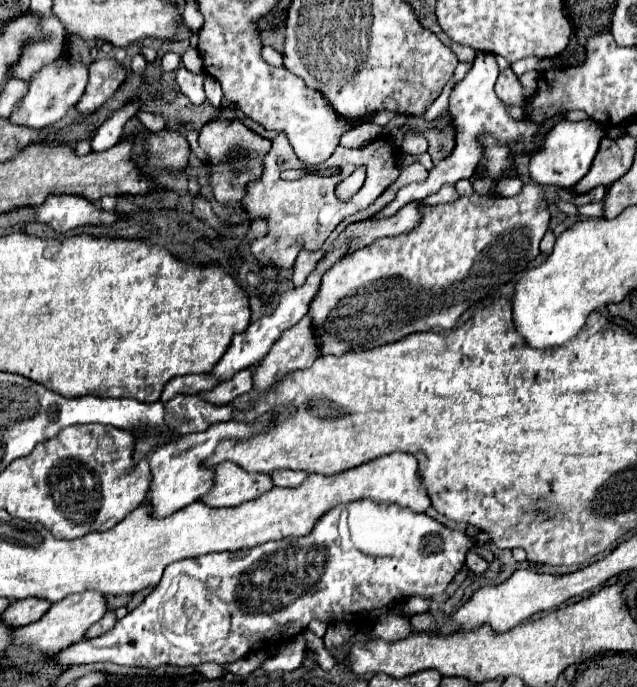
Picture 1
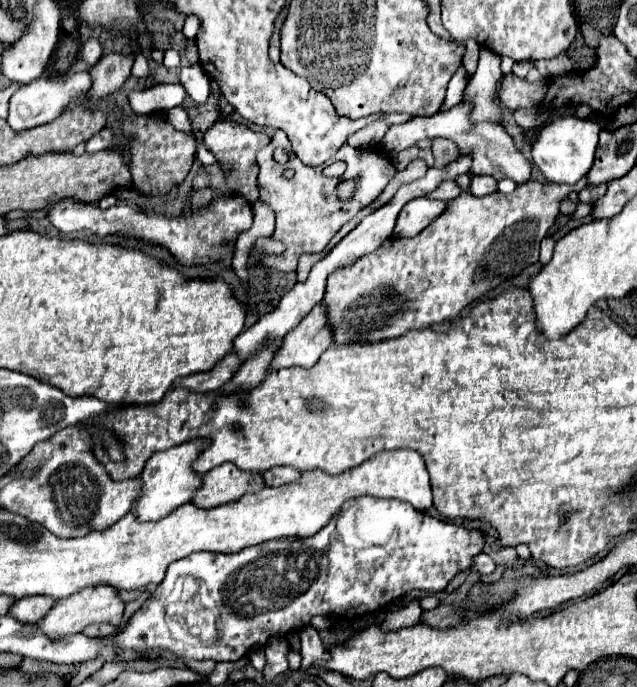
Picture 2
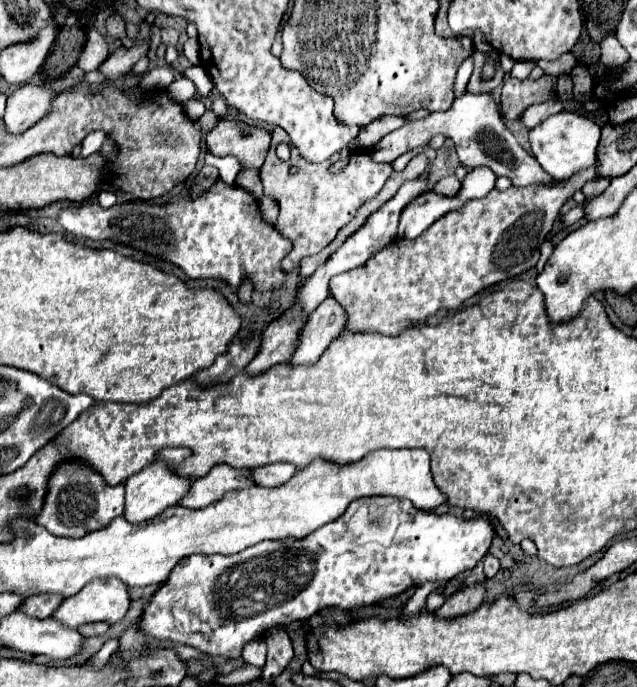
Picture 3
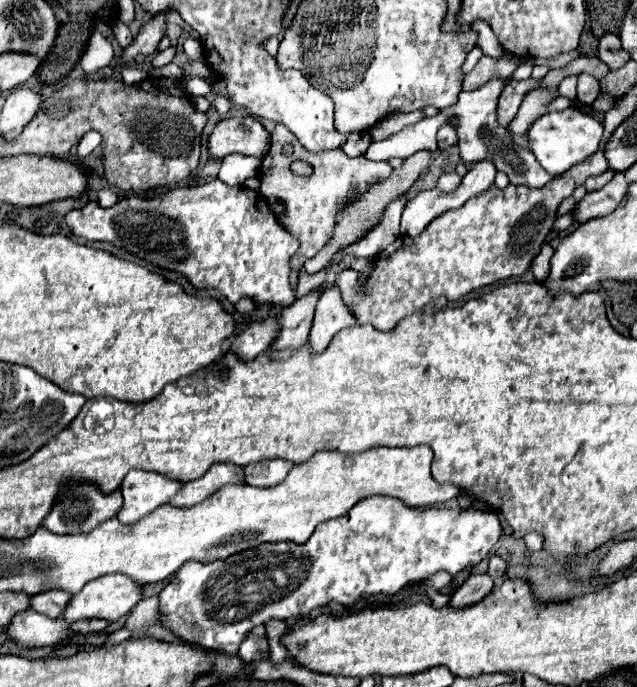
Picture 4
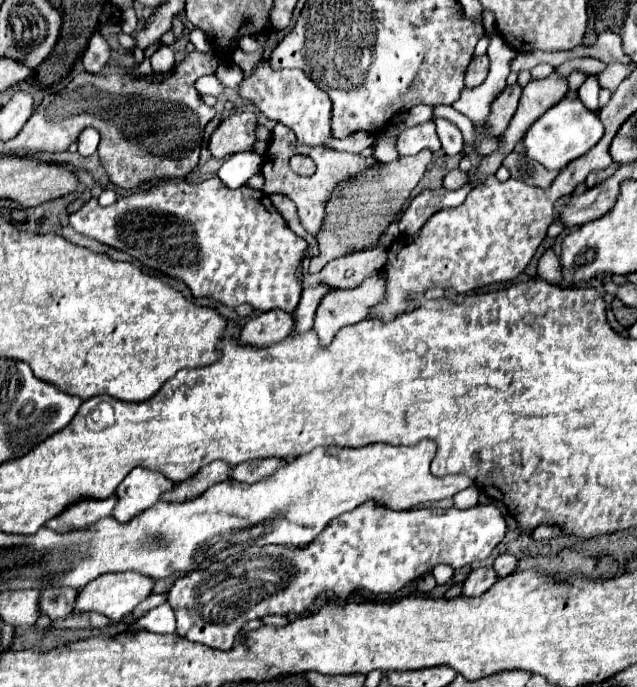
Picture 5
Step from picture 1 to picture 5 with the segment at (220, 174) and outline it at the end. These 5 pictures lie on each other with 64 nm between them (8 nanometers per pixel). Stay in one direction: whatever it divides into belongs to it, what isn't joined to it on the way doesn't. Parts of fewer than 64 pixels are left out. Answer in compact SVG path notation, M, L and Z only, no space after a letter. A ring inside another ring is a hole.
M240 112L222 120L210 136L210 152L214 158L226 158L234 152L248 152L256 138L256 114Z

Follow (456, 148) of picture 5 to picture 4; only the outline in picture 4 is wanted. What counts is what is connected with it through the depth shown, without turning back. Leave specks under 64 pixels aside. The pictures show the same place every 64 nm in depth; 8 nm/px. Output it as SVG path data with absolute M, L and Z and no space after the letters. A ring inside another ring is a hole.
M442 126L438 132L438 146L446 150L448 146L456 146L456 130L452 126Z

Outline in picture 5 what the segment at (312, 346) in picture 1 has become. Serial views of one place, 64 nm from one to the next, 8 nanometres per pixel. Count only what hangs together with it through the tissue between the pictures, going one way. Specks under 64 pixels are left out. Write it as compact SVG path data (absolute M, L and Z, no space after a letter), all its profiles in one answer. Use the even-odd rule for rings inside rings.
M376 272L374 276L366 278L360 286L356 288L350 288L350 290L330 290L320 306L318 306L318 312L316 312L316 320L314 320L314 330L320 338L320 344L322 346L328 346L332 342L332 338L336 336L336 332L344 326L352 326L364 318L370 316L370 310L380 304L380 300L384 300L384 274L382 272Z

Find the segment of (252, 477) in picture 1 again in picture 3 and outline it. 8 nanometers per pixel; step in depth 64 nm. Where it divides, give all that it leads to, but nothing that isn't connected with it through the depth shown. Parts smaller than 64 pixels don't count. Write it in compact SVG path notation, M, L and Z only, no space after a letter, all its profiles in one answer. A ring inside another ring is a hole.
M218 464L216 468L212 468L212 472L208 472L208 476L192 480L192 488L188 496L184 496L184 500L180 500L178 506L206 508L208 504L222 498L226 492L242 490L250 486L254 486L250 470L232 468L228 464Z

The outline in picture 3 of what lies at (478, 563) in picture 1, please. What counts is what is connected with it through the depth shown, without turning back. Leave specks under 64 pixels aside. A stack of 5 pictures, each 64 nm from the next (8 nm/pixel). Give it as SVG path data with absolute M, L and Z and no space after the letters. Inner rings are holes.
M486 554L484 558L484 572L486 572L486 578L492 578L496 576L496 572L500 572L500 560L492 554Z

